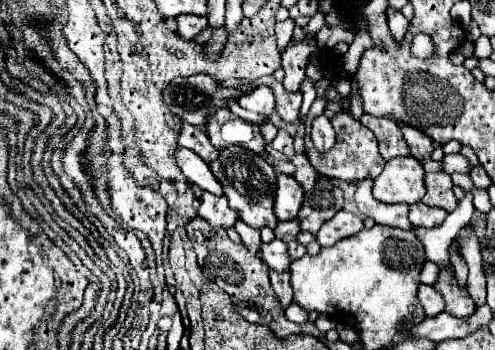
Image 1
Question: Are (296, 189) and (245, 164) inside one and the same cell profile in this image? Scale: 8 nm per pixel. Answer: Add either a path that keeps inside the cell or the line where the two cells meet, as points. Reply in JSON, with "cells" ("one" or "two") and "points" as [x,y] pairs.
{"cells":"two","points":[[278,175],[273,211],[279,221]]}

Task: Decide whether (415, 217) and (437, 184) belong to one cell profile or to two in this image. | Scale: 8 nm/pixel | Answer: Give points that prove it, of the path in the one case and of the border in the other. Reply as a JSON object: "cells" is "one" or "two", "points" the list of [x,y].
{"cells":"two","points":[[421,201],[424,204],[427,204],[428,206],[433,206],[434,208],[441,208],[442,210],[445,210],[447,213]]}

